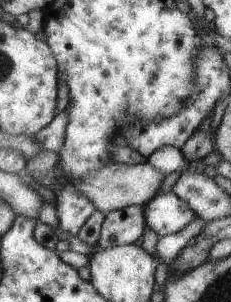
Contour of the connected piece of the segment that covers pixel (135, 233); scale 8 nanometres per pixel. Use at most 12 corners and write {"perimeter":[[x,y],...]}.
{"perimeter":[[141,206],[109,211],[96,247],[132,243],[144,226]]}

